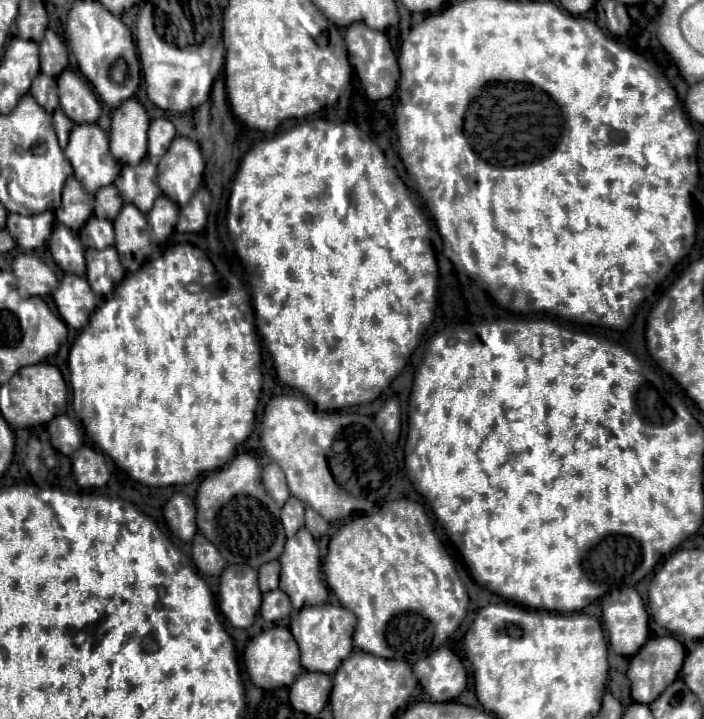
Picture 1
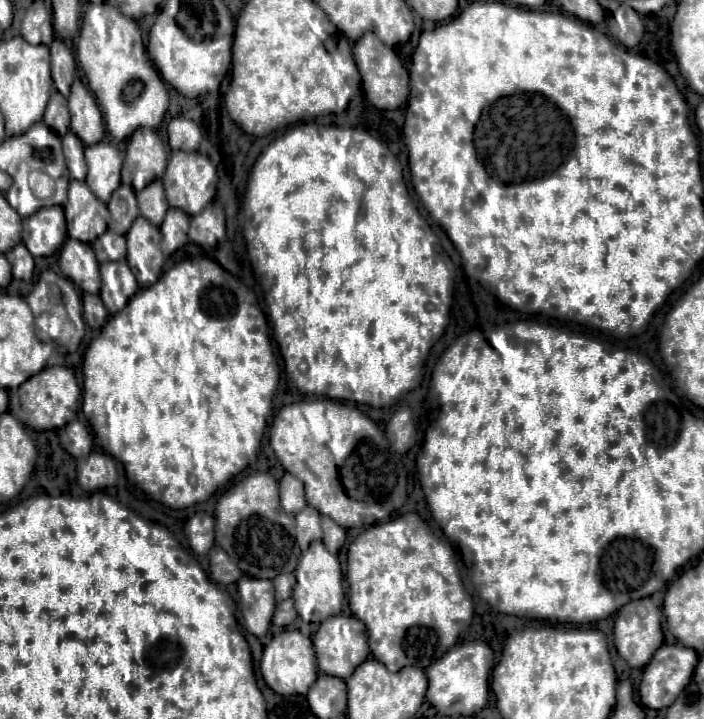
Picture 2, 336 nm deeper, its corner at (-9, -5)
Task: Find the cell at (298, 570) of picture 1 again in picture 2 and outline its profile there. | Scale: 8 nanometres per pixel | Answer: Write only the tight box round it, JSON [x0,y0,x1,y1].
[294,540,344,624]

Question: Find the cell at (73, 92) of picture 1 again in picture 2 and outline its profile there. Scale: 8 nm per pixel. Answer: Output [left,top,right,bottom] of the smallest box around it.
[68,80,106,146]

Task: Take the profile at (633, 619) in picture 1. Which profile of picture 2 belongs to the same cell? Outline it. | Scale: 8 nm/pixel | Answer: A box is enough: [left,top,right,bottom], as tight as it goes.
[614,598,662,668]

